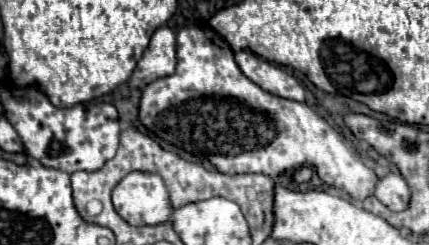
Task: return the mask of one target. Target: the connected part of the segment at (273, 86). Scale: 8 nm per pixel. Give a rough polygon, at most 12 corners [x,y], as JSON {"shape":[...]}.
{"shape":[[250,51],[236,63],[256,85],[284,99],[304,101],[292,75]]}

